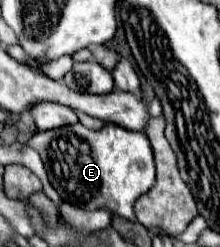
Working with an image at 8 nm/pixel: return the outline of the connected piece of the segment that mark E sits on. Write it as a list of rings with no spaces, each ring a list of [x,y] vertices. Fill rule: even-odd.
[[[80,123],[40,131],[30,139],[48,171],[50,183],[60,197],[80,209],[110,209],[124,219],[134,221],[134,201],[146,193],[156,181],[154,155],[146,133],[130,131],[114,123],[106,123],[98,131],[90,131]]]

